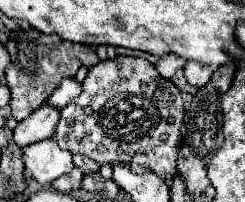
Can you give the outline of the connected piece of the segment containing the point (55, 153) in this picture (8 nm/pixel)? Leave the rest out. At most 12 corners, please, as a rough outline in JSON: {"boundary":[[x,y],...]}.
{"boundary":[[55,139],[25,147],[27,173],[43,185],[75,167]]}

